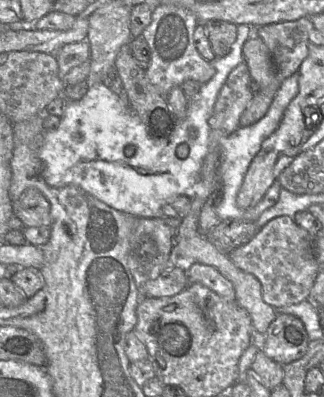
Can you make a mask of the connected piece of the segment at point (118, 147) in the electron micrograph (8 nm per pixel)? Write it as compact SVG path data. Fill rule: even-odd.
M241 24L237 26L237 38L230 52L210 63L216 70L215 75L208 82L201 85L197 95L188 102L186 116L176 119L176 126L168 138L154 138L150 136L140 119L125 106L119 97L103 84L96 84L88 88L86 94L78 101L65 101L64 111L60 117L59 126L51 131L45 131L40 159L43 164L42 177L45 182L55 188L75 185L102 201L109 207L141 218L155 218L161 216L164 204L175 200L179 196L214 199L216 214L219 220L242 219L256 222L262 213L274 206L278 200L282 186L277 179L267 190L263 198L253 207L241 209L237 206L237 195L243 184L249 166L265 139L279 126L283 114L299 91L298 72L281 82L281 85L269 107L267 113L259 121L249 126L238 127L229 136L211 142L211 118L219 92L228 75L243 61L243 47L248 39L254 35L252 26ZM186 144L189 148L188 156L180 159L176 155L179 145Z

